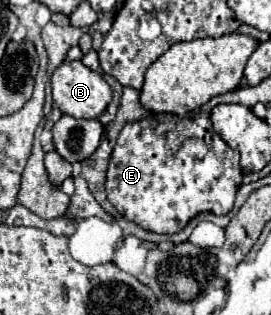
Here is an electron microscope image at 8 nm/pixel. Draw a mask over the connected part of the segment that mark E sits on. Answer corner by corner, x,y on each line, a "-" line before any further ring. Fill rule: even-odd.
198,110
188,112
184,118
178,118
176,114
148,114
122,128
108,164
106,194
126,220
156,234
176,234
202,212
224,216
232,210
236,190
242,184
242,168
238,160
238,152
214,132
208,114

